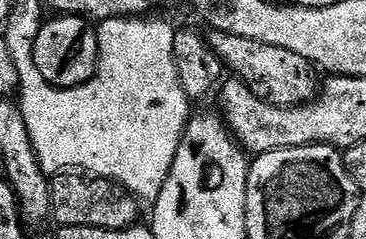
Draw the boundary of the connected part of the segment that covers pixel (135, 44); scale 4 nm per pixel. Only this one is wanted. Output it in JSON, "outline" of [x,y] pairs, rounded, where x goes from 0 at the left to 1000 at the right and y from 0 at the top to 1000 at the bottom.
{"outline":[[[404,67],[342,71],[270,96],[262,134],[270,259],[257,318],[230,356],[169,372],[137,356],[93,272],[77,268],[55,289],[55,464],[71,502],[71,552],[82,552],[104,686],[123,728],[139,736],[197,715],[290,745],[355,799],[385,849],[423,849],[464,736],[475,653],[486,653],[486,603],[519,490],[519,414],[497,368],[475,251],[484,113],[459,92],[413,92],[410,79]]]}

